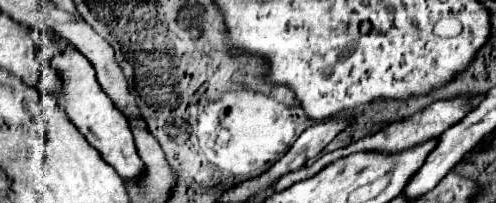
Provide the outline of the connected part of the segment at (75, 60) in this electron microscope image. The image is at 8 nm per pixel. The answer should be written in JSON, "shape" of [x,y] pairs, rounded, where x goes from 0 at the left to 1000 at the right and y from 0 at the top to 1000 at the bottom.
{"shape":[[[143,246],[115,276],[115,296],[107,296],[107,315],[115,335],[123,335],[123,355],[131,355],[127,365],[131,374],[127,473],[131,473],[131,552],[135,552],[139,591],[155,621],[155,640],[171,670],[171,690],[204,759],[204,778],[220,818],[232,828],[232,847],[252,897],[280,897],[292,857],[292,808],[272,739],[264,631],[260,631],[252,571],[220,493],[220,473],[200,433],[188,325],[171,296],[171,276],[163,276],[159,256],[147,266]]]}

